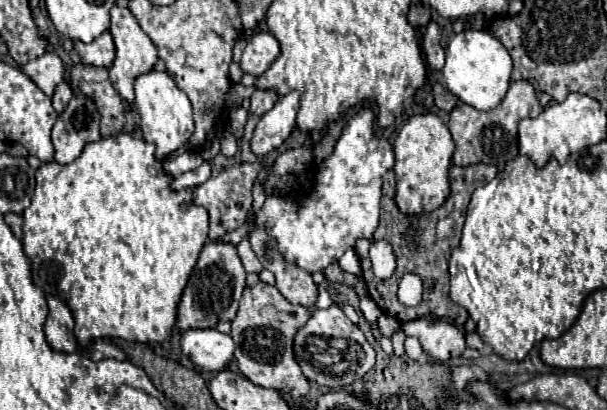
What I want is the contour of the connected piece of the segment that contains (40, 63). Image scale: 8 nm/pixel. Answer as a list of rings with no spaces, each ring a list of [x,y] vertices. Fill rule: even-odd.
[[[47,51],[43,57],[37,57],[25,65],[21,65],[21,71],[31,77],[35,81],[35,85],[47,95],[47,97],[53,97],[55,93],[55,87],[63,81],[63,73],[65,73],[65,67],[61,63],[61,59]]]

